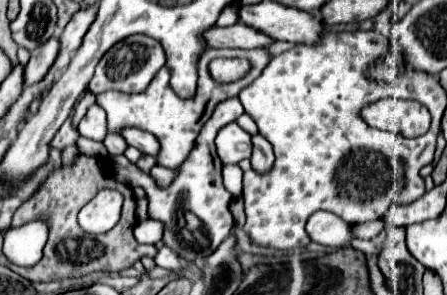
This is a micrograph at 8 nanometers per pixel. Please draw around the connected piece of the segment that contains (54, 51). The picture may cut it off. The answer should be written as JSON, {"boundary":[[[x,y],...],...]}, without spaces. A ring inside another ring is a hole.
{"boundary":[[[58,35],[50,37],[50,41],[46,41],[44,45],[32,51],[24,73],[26,85],[42,81],[42,77],[46,77],[46,73],[50,71],[50,65],[54,65],[56,55],[58,55]]]}

